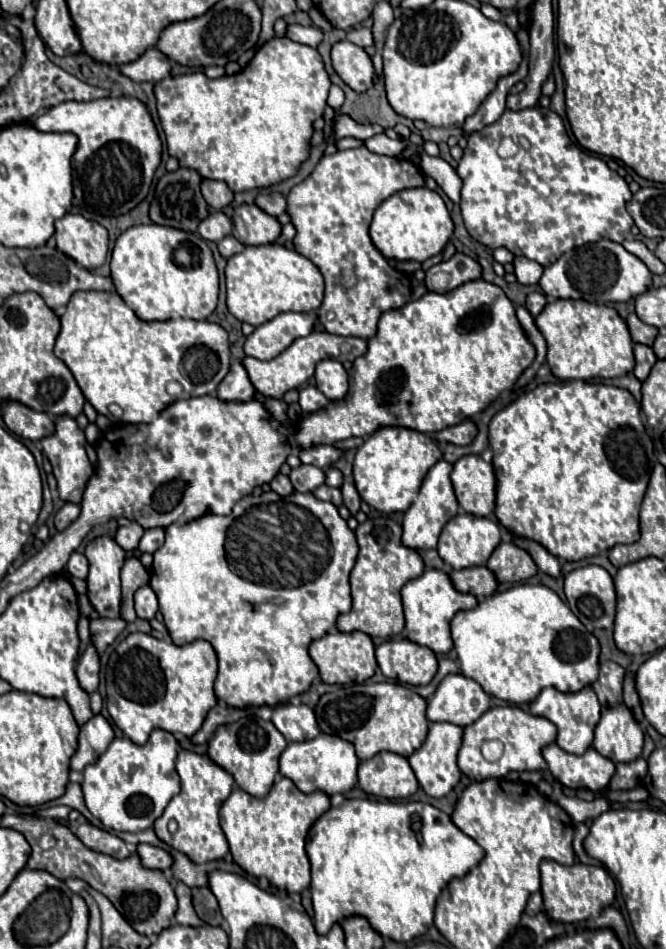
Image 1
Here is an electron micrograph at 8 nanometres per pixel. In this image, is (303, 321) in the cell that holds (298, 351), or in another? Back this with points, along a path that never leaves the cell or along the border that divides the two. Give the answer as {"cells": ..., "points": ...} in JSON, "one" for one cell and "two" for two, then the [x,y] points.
{"cells":"two","points":[[247,356],[264,361],[273,360],[273,358],[280,356],[281,352],[287,350],[295,340],[304,338],[314,331]]}

